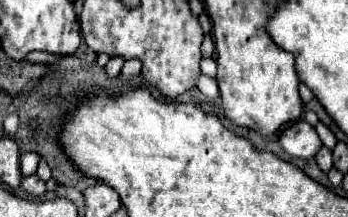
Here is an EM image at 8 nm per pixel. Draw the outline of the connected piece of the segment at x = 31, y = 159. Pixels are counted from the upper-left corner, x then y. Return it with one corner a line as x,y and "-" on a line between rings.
22,153
22,155
20,155
22,175
32,175
32,173
36,173
38,161
40,161
40,155
38,155
38,153

